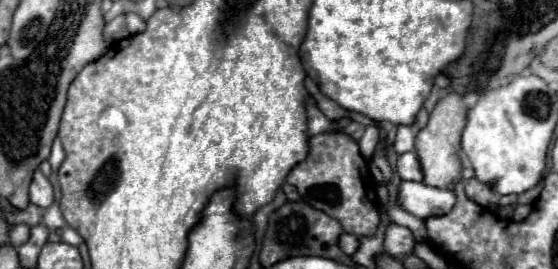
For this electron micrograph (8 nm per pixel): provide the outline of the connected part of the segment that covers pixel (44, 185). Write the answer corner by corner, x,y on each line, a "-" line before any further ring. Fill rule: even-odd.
36,170
34,180
30,184
30,202
42,208
48,208
54,204
54,190
46,176
42,176
40,170

